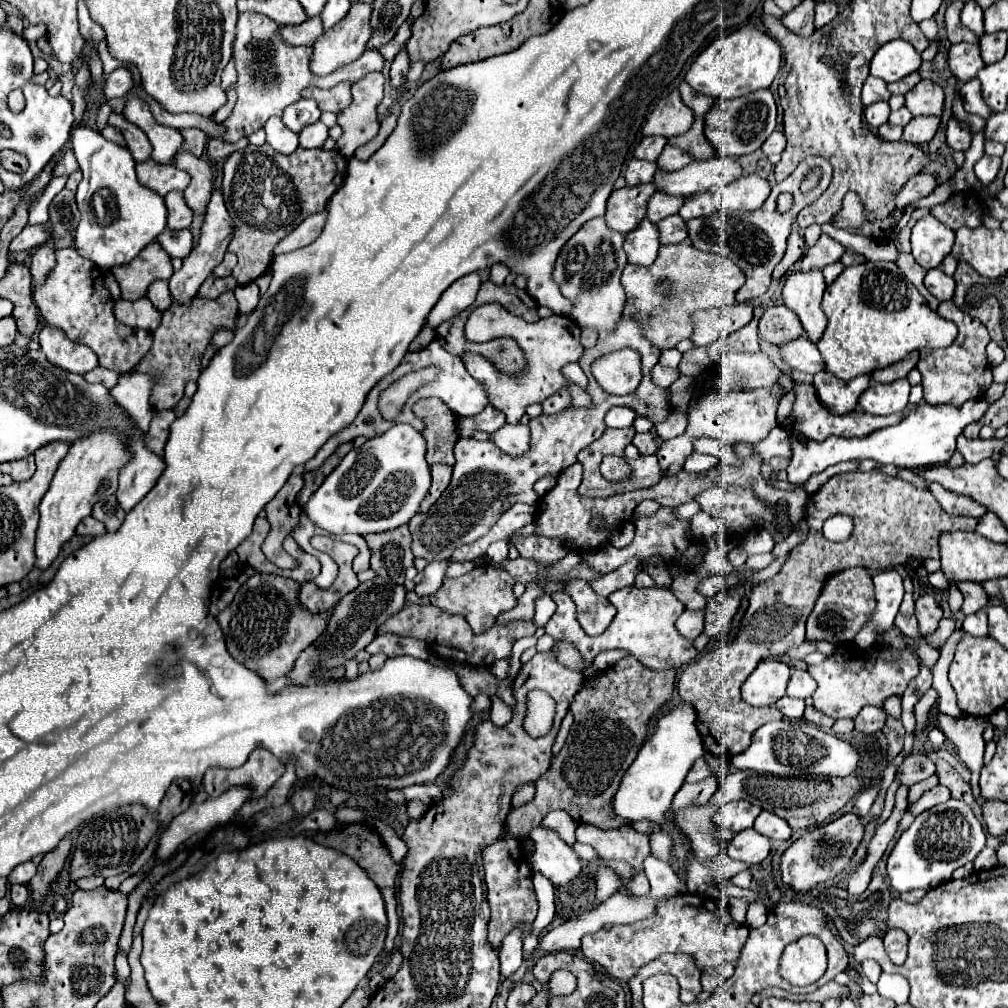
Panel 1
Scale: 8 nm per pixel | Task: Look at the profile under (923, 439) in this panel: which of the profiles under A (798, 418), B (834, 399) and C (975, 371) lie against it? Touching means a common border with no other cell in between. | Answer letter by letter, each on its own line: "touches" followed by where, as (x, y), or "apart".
A: touches (848, 437)
B: apart
C: touches (952, 403)

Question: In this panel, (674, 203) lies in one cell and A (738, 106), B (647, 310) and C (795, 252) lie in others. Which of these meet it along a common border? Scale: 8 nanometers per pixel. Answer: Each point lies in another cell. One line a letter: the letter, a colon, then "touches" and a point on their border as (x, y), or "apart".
A: apart
B: apart
C: apart

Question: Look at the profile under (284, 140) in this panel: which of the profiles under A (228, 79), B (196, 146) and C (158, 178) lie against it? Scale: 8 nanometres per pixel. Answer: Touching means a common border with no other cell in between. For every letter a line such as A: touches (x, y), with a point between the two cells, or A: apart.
A: apart
B: apart
C: apart

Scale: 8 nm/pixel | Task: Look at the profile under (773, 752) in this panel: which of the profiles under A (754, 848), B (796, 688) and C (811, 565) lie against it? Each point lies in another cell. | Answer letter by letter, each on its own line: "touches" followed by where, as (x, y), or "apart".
A: apart
B: apart
C: touches (753, 734)

